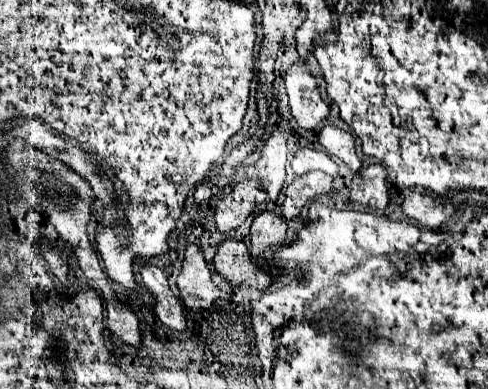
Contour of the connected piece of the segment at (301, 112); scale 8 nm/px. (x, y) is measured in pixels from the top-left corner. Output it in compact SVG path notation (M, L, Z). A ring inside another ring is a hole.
M306 61L294 63L286 71L286 89L290 113L302 129L316 129L328 117L328 103L320 95L318 79L310 73Z

